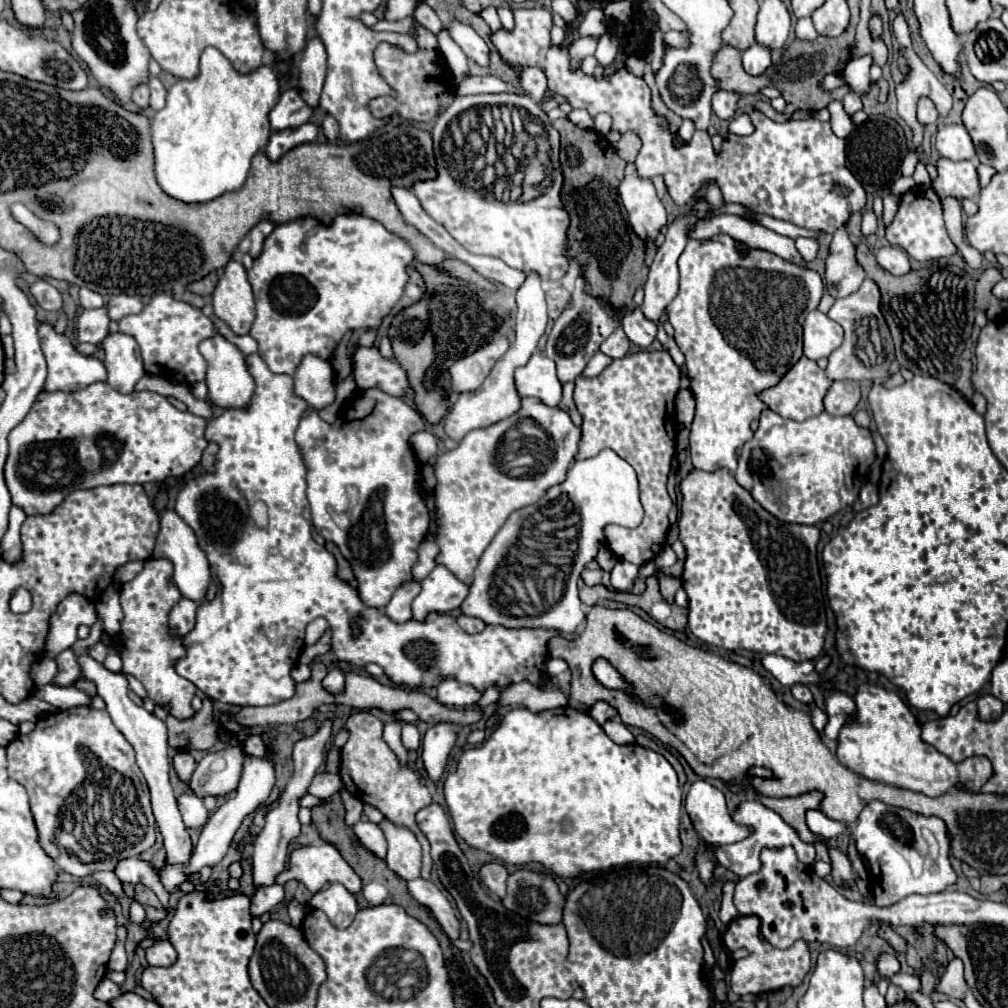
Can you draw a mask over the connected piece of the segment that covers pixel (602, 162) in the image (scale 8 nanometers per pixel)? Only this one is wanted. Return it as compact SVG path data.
M567 118L555 120L553 126L561 134L561 168L563 168L563 176L565 176L563 202L565 202L565 208L569 212L569 218L571 218L569 256L577 258L581 264L587 264L585 280L589 284L591 296L603 298L605 302L609 302L615 308L615 312L619 312L623 308L631 308L633 306L633 294L637 288L641 288L645 284L649 268L643 262L645 244L635 236L635 232L631 232L627 218L625 218L625 212L621 210L617 186L623 180L625 162L611 148L601 144L601 136L595 130L583 130Z

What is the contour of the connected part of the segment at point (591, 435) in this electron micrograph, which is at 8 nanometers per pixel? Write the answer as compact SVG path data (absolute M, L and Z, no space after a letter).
M647 352L627 354L613 360L597 378L577 378L575 380L575 404L583 418L581 424L581 444L577 458L593 458L603 448L615 450L623 460L627 460L637 476L641 490L641 504L645 516L639 528L629 530L621 526L607 526L605 538L607 546L621 560L641 566L653 560L669 534L669 508L671 498L667 494L665 482L675 452L677 418L675 418L675 394L681 388L681 372L671 360L669 352Z

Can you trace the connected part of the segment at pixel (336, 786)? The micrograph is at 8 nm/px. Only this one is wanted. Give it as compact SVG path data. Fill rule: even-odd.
M317 772L311 786L309 786L309 794L325 800L331 794L335 794L337 790L341 790L343 784L339 780L339 774L329 774L329 772Z

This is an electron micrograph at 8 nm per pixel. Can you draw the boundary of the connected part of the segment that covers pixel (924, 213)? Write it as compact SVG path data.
M915 186L913 190L905 192L899 202L899 210L895 220L887 226L887 240L891 246L903 248L911 258L917 262L927 260L939 260L953 256L957 252L957 246L951 242L949 232L943 222L943 210L941 210L941 198L935 194L931 186Z

